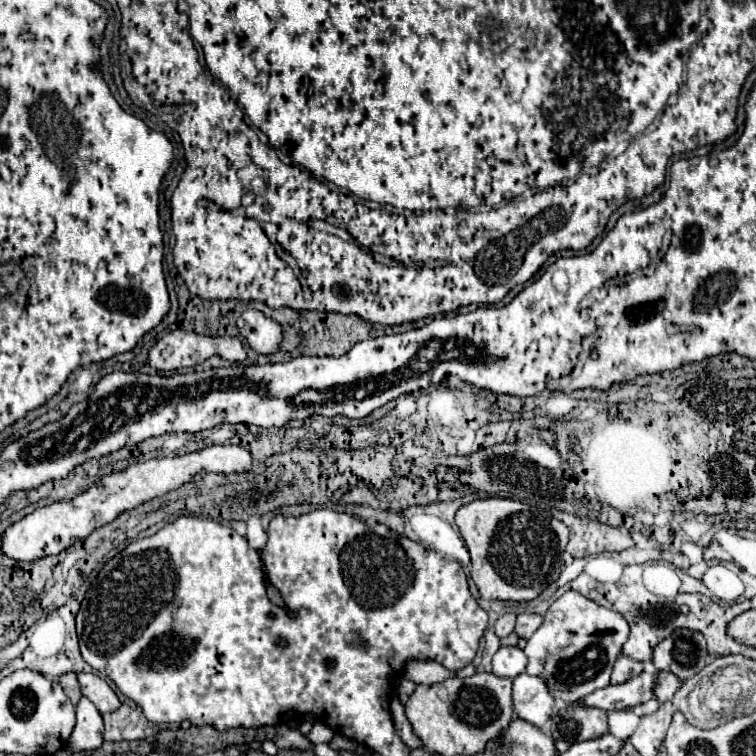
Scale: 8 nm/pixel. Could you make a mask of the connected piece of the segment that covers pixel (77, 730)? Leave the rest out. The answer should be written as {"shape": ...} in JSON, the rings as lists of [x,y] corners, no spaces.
{"shape":[[[82,696],[76,706],[76,726],[72,730],[68,746],[78,752],[96,750],[104,742],[102,732],[104,732],[104,724],[100,712],[86,696]]]}

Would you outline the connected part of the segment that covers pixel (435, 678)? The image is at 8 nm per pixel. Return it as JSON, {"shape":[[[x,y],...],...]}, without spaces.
{"shape":[[[408,662],[404,668],[404,676],[414,680],[416,684],[438,684],[444,678],[454,678],[456,672],[444,668],[438,662]]]}

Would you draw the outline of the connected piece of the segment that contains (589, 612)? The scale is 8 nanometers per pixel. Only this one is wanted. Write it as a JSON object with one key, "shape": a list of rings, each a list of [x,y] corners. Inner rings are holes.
{"shape":[[[562,594],[544,614],[542,626],[528,640],[524,652],[528,656],[528,674],[540,676],[554,698],[564,700],[566,704],[578,702],[580,696],[588,696],[598,688],[610,684],[612,664],[622,652],[624,642],[628,640],[628,622],[614,610],[608,610],[594,600],[578,594]],[[548,662],[556,664],[552,674],[544,674]]]}

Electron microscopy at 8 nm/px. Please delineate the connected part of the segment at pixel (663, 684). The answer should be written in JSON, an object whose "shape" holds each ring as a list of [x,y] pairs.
{"shape":[[[660,672],[658,676],[658,686],[656,686],[656,698],[660,702],[672,700],[672,696],[680,690],[682,680],[678,676],[672,676],[672,672]]]}

